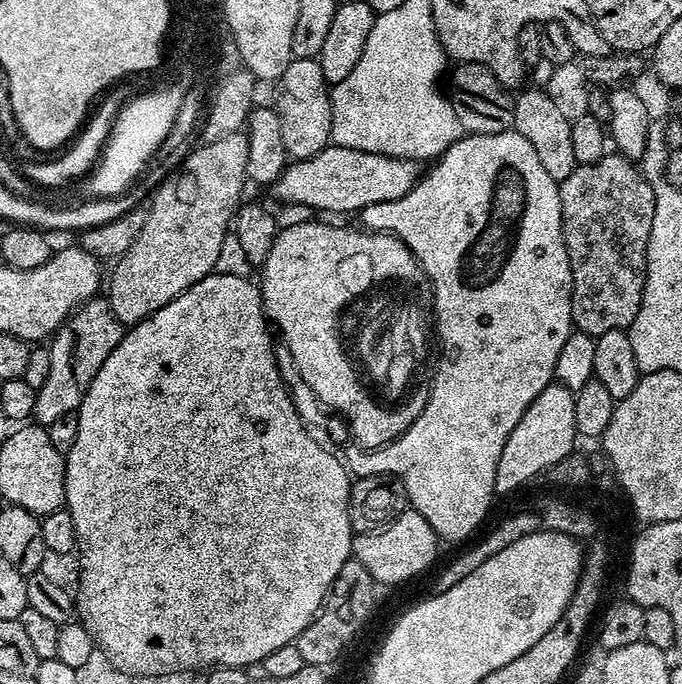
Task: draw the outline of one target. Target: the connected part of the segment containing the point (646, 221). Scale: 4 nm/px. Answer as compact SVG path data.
M605 154L598 162L589 164L577 164L576 169L570 174L570 178L559 181L560 209L562 210L562 230L566 242L566 254L570 258L570 270L572 271L572 323L575 331L585 332L598 337L607 334L609 330L629 329L642 306L642 294L646 282L646 246L650 238L650 222L654 222L654 190L652 184L644 177L644 173L633 161L619 154Z

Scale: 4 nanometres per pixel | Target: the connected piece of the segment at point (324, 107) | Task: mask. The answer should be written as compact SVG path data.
M319 59L289 60L286 70L278 81L280 93L274 107L282 122L282 146L286 146L293 161L314 158L323 148L329 147L332 139L332 102L330 85L322 74Z

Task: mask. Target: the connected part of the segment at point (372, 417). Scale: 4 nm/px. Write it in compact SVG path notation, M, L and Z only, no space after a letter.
M313 218L298 222L298 226L279 229L270 254L266 254L259 269L258 287L264 301L264 315L275 327L276 324L280 327L284 335L282 342L290 350L306 386L314 390L321 404L331 408L332 403L331 411L346 417L347 431L359 447L381 448L401 436L422 414L428 391L420 388L404 406L390 412L378 408L353 386L332 388L332 364L339 365L346 352L345 342L338 340L335 331L336 311L353 293L372 288L372 281L388 276L394 282L398 277L413 276L417 262L397 236L356 228L343 228L340 224L327 224L324 218Z

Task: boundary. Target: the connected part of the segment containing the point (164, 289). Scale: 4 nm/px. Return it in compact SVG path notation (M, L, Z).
M243 131L231 132L217 140L211 140L201 149L191 149L183 157L182 163L155 189L152 204L147 205L148 217L130 250L115 261L116 269L112 277L106 280L106 299L112 307L112 313L121 324L131 326L145 320L150 314L162 310L174 298L178 298L190 286L202 278L216 272L218 254L222 251L222 242L230 234L230 225L234 213L241 203L240 195L248 180L246 158L248 157L248 136Z

